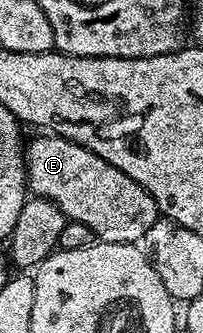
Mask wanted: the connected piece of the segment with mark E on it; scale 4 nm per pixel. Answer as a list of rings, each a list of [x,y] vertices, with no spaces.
[[[38,135],[24,149],[26,183],[36,197],[47,197],[66,216],[67,221],[84,223],[99,241],[138,243],[145,238],[148,227],[159,220],[158,204],[124,171],[112,167],[100,155],[80,147],[67,137]]]

